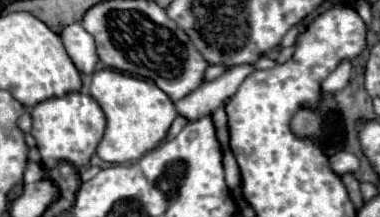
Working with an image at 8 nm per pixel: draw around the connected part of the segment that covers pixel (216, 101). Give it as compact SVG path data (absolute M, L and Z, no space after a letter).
M240 64L224 72L220 78L202 84L196 92L176 102L178 114L188 122L190 120L196 122L202 116L210 116L214 122L214 130L220 146L228 144L228 126L226 126L226 114L222 104L228 96L232 96L238 90L240 82L254 70L256 70L254 64Z

